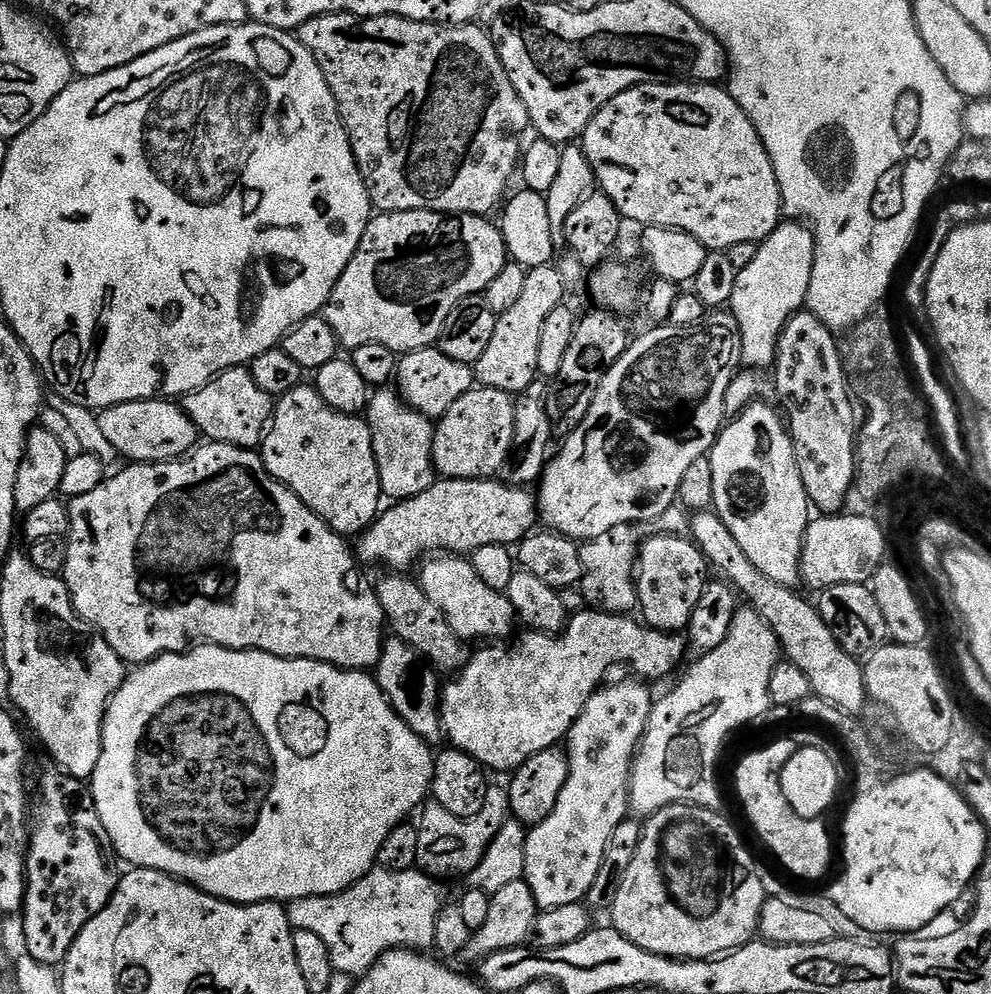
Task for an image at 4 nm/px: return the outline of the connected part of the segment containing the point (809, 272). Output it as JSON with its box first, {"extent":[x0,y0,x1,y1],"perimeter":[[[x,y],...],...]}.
{"extent":[730,222,816,370],"perimeter":[[[782,222],[766,239],[760,241],[760,249],[750,266],[741,268],[734,282],[734,292],[730,303],[732,317],[738,322],[738,330],[742,338],[740,359],[749,369],[768,370],[775,365],[776,351],[782,330],[786,322],[796,312],[807,305],[810,278],[814,274],[814,258],[816,257],[816,237],[811,227],[804,222]]]}

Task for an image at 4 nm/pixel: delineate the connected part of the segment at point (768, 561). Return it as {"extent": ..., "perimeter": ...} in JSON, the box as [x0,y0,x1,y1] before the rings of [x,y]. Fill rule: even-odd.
{"extent":[710,403,810,589],"perimeter":[[[753,403],[741,413],[729,419],[720,429],[716,445],[710,453],[714,470],[714,502],[712,508],[716,515],[726,522],[726,530],[734,534],[734,542],[742,546],[746,558],[770,578],[770,582],[778,582],[782,586],[795,589],[801,583],[800,559],[804,535],[808,533],[810,523],[810,505],[808,495],[802,486],[802,474],[798,470],[798,462],[794,454],[792,437],[775,408],[762,403]]]}

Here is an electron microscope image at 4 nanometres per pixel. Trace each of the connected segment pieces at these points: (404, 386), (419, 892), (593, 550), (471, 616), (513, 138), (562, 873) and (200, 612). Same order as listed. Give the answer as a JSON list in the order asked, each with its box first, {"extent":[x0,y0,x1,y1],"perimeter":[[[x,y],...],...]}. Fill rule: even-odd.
[{"extent":[394,346,474,422],"perimeter":[[[433,346],[403,353],[396,365],[394,384],[400,397],[413,410],[435,422],[450,410],[450,406],[454,406],[454,402],[458,402],[458,398],[462,398],[462,394],[473,388],[474,368],[470,364],[454,362],[454,358],[446,358],[439,347]]]},{"extent":[287,866,446,978],"perimeter":[[[379,866],[367,872],[354,886],[329,896],[307,896],[291,901],[287,905],[288,921],[293,929],[310,930],[310,934],[318,934],[322,942],[330,950],[330,962],[337,973],[359,978],[370,971],[374,962],[382,958],[382,954],[393,948],[410,948],[428,950],[434,945],[434,926],[438,914],[446,907],[444,892],[440,889],[441,881],[428,875],[423,870],[411,868],[405,872],[386,870]]]},{"extent":[579,525,645,616],"perimeter":[[[632,525],[614,526],[598,538],[587,541],[581,547],[582,578],[579,582],[580,593],[589,609],[598,612],[612,612],[615,616],[632,614],[637,611],[636,582],[638,579],[638,557],[640,545],[645,539],[632,529]]]},{"extent":[418,554,518,642],"perimeter":[[[436,554],[425,559],[419,568],[418,582],[426,598],[430,598],[430,602],[434,602],[442,614],[446,614],[446,622],[450,622],[450,630],[454,630],[459,640],[500,642],[513,635],[512,627],[518,624],[514,606],[505,593],[490,590],[490,586],[478,578],[471,559],[460,554]]]},{"extent":[298,12,529,217],"perimeter":[[[336,12],[333,16],[310,18],[310,22],[306,22],[299,28],[298,39],[302,42],[302,46],[306,46],[306,50],[310,50],[314,62],[318,62],[318,66],[326,78],[326,86],[330,86],[330,90],[334,94],[344,129],[350,138],[356,165],[364,179],[368,196],[372,199],[373,209],[377,213],[430,210],[431,212],[461,216],[487,217],[492,214],[488,212],[494,211],[493,213],[495,213],[501,207],[502,201],[509,191],[508,183],[511,182],[512,175],[514,177],[517,175],[518,165],[522,160],[520,139],[522,132],[529,126],[528,111],[518,98],[518,90],[514,90],[508,77],[508,71],[504,69],[498,58],[491,35],[483,27],[477,26],[475,23],[455,26],[427,24],[417,20],[407,20],[401,16],[361,18],[347,12]]]},{"extent":[523,679,654,909],"perimeter":[[[631,679],[601,687],[592,695],[590,702],[586,702],[582,714],[578,714],[578,722],[574,722],[566,737],[566,786],[562,786],[562,794],[558,794],[558,802],[554,802],[550,818],[531,825],[525,835],[523,879],[527,880],[534,894],[537,909],[581,903],[587,897],[590,886],[594,886],[598,866],[602,866],[602,854],[606,854],[606,846],[610,838],[614,838],[614,830],[618,830],[623,820],[629,819],[628,787],[632,781],[632,763],[636,761],[636,752],[644,740],[654,703],[654,695],[648,689],[651,687],[643,679]]]},{"extent":[62,442,386,670],"perimeter":[[[215,442],[203,446],[181,459],[165,460],[162,464],[129,463],[117,476],[105,478],[98,490],[90,490],[90,494],[70,501],[67,505],[68,549],[62,579],[76,613],[106,638],[114,654],[128,666],[146,664],[171,652],[186,652],[195,644],[217,644],[239,652],[265,652],[287,660],[317,660],[345,670],[375,669],[386,639],[384,611],[375,591],[356,593],[348,585],[348,575],[358,565],[353,549],[352,552],[348,549],[349,541],[307,508],[286,485],[278,483],[253,449]]]}]

